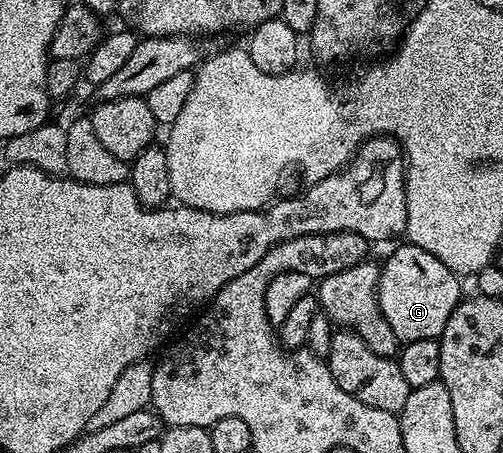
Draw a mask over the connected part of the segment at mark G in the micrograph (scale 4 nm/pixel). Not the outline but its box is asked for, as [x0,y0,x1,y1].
[376,244,462,344]

